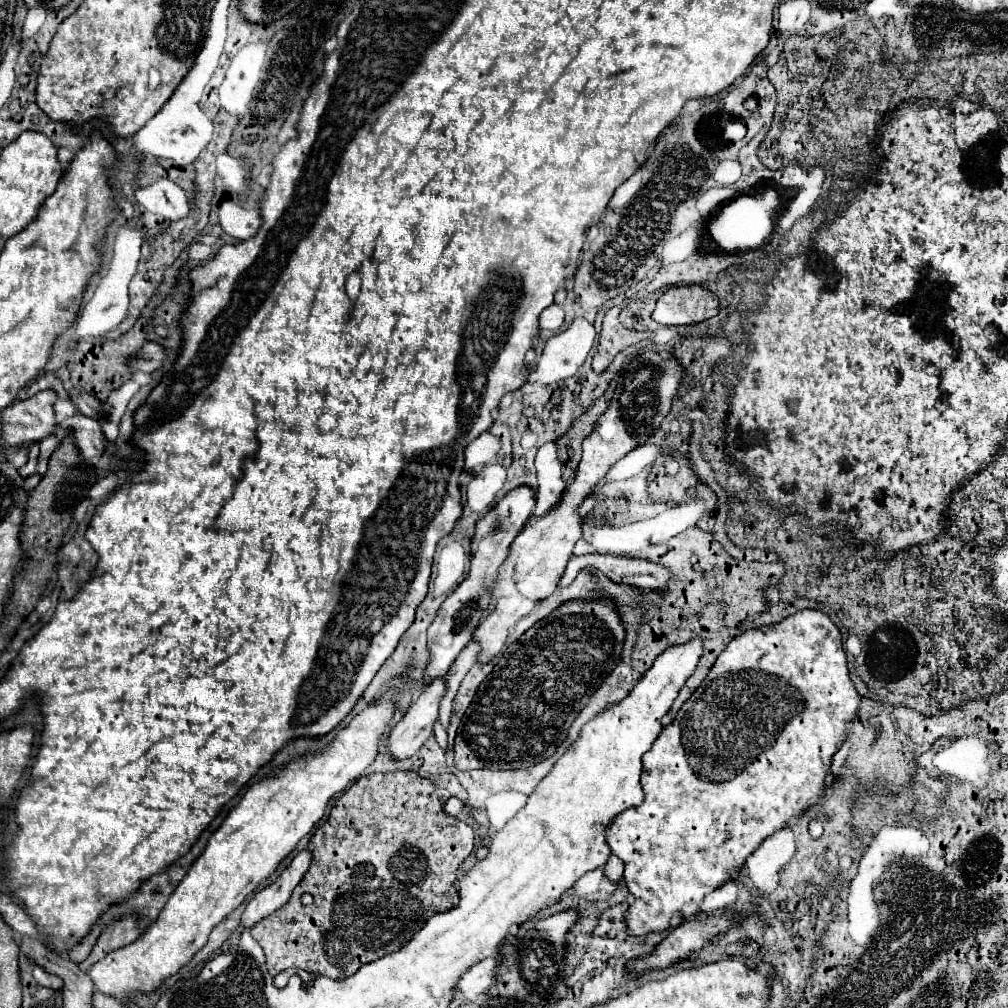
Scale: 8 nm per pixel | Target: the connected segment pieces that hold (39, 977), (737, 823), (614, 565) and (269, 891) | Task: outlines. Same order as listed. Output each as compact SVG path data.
M29 960L29 964L31 964L31 968L33 968L33 978L37 980L37 984L41 984L41 986L45 986L45 988L53 988L53 990L61 990L61 988L63 988L61 978L55 978L55 976L49 974L43 966L35 964L33 960Z
M801 610L777 624L771 626L761 626L757 630L747 630L745 634L733 638L727 648L721 652L721 656L717 658L715 666L711 668L711 672L707 674L703 686L699 686L693 696L681 706L681 710L677 712L677 718L661 730L657 742L653 742L651 750L647 754L643 754L643 778L641 778L641 786L643 786L643 802L635 808L627 808L625 812L621 812L613 824L607 828L607 842L611 848L611 854L615 854L623 866L625 866L625 874L623 880L625 884L629 884L629 892L635 896L635 902L629 906L629 910L623 916L623 922L627 926L627 934L631 936L645 936L649 932L663 932L667 930L677 918L685 918L685 912L689 910L689 914L695 914L701 900L713 892L715 888L719 888L721 884L729 882L729 870L733 866L743 866L745 860L759 848L759 844L771 836L773 832L789 826L791 822L795 822L811 802L819 800L825 788L825 776L831 768L831 760L833 754L837 752L837 742L841 742L845 738L845 730L847 724L853 720L857 708L859 708L859 694L849 678L849 668L847 668L847 656L843 652L841 646L841 632L839 628L829 620L829 616L825 616L819 610Z
M585 554L585 556L573 556L569 560L559 586L573 582L575 576L589 566L603 572L609 580L617 584L629 584L639 588L665 588L669 582L669 570L653 562L625 556L611 556L611 554Z
M301 850L273 884L265 886L263 890L253 894L253 898L249 900L249 904L241 916L241 926L253 928L257 922L261 922L271 912L281 908L289 900L293 888L299 884L299 880L309 870L309 864L311 864L311 854L307 850Z

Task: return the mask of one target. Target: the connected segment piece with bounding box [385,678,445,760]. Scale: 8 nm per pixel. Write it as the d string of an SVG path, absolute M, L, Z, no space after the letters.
M443 678L431 682L413 700L401 722L389 732L387 752L393 760L411 758L433 732L433 722L439 718L439 700L445 694Z

